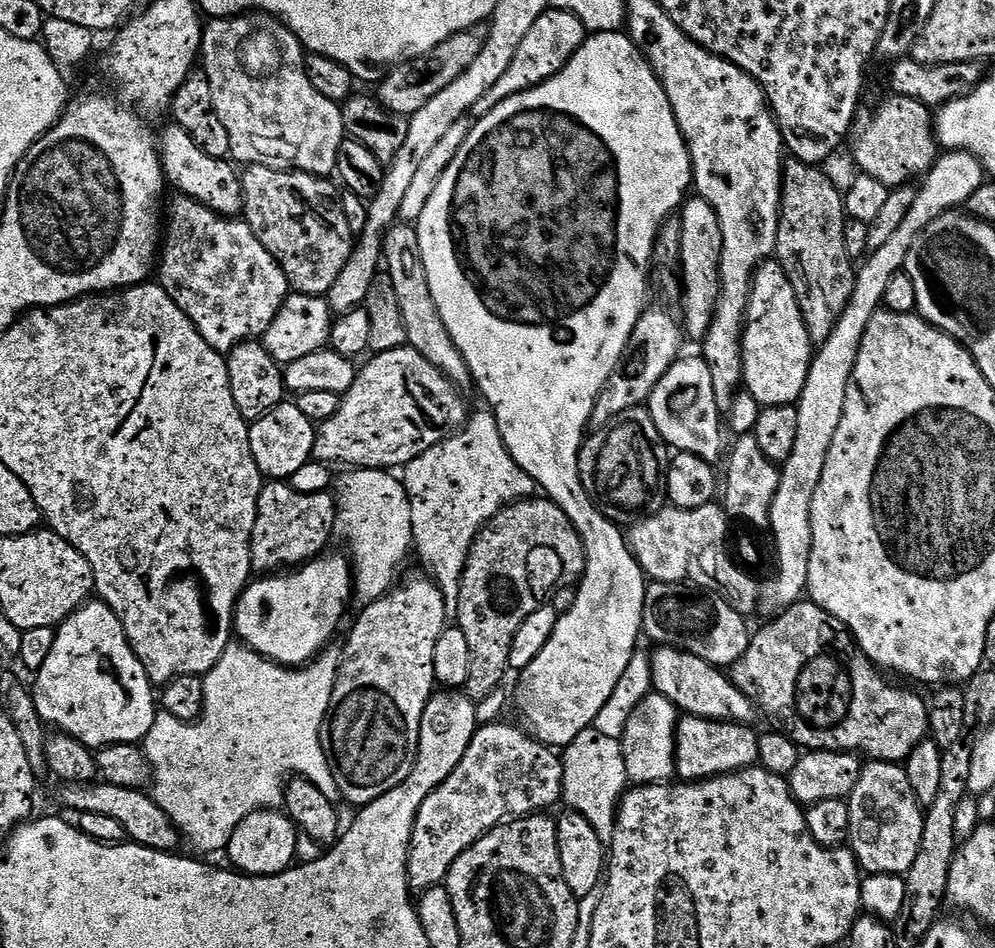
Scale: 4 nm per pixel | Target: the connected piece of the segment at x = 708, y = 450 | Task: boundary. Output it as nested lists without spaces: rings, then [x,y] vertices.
[[[684,354],[673,362],[670,370],[662,374],[662,382],[654,386],[646,407],[650,418],[654,418],[654,426],[658,426],[658,434],[662,434],[669,449],[698,454],[698,458],[703,460],[719,461],[724,452],[726,428],[723,423],[720,425],[722,410],[714,398],[714,378],[703,355]]]

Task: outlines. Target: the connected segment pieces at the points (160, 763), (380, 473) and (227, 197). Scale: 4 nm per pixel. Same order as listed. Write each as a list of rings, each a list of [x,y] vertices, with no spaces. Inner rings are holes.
[[[233,642],[229,644],[228,649],[222,654],[219,662],[208,671],[208,675],[203,677],[204,712],[201,714],[199,720],[187,724],[178,718],[174,718],[174,714],[163,710],[157,711],[154,726],[149,730],[147,736],[144,737],[142,748],[147,755],[148,763],[154,769],[154,787],[156,786],[156,792],[154,791],[155,802],[171,818],[177,828],[180,829],[181,837],[187,843],[189,840],[194,847],[201,848],[204,852],[216,852],[219,848],[220,851],[227,849],[229,838],[246,817],[255,812],[261,812],[264,808],[276,810],[283,805],[284,785],[293,774],[314,782],[314,786],[318,786],[318,790],[322,790],[322,794],[326,794],[328,800],[336,802],[341,799],[342,784],[338,779],[337,773],[334,771],[333,761],[330,759],[329,753],[326,751],[325,741],[322,739],[322,733],[325,731],[326,721],[332,707],[336,673],[339,670],[340,665],[336,663],[336,652],[329,652],[326,648],[307,666],[285,666],[277,664],[274,660],[266,659],[266,657],[257,653],[255,649],[245,646],[243,643]]]
[[[355,469],[347,480],[345,493],[340,497],[337,509],[337,525],[345,538],[356,547],[356,564],[354,560],[353,595],[359,607],[373,604],[395,585],[394,578],[398,566],[411,553],[413,538],[413,518],[410,513],[408,492],[399,477],[385,469]]]
[[[175,122],[169,124],[164,136],[162,132],[158,140],[165,181],[171,187],[173,184],[179,195],[197,200],[202,206],[208,207],[222,217],[239,217],[244,210],[244,185],[241,173],[228,160],[210,158],[210,154],[206,154],[206,150],[202,150],[198,142],[194,142],[194,138],[190,138],[190,134],[186,134],[186,130],[182,130],[179,124]]]

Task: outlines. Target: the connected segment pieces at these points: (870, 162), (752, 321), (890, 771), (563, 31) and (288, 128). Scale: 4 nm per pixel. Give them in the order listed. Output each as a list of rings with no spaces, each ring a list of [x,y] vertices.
[[[895,94],[889,97],[869,122],[868,129],[861,134],[854,159],[863,175],[878,178],[878,182],[891,190],[905,187],[909,183],[908,176],[919,177],[927,173],[938,159],[938,141],[934,131],[934,116],[927,104]]]
[[[779,262],[761,264],[756,277],[752,280],[752,293],[748,307],[748,322],[744,325],[744,383],[746,392],[752,395],[765,408],[795,405],[806,386],[808,371],[812,365],[814,345],[808,326],[804,321],[804,312],[800,309],[794,286],[786,278]]]
[[[872,762],[860,773],[860,781],[847,797],[850,826],[847,843],[865,873],[904,876],[914,866],[922,846],[925,809],[910,786],[907,767],[887,762]]]
[[[560,8],[544,12],[542,18],[538,18],[538,22],[530,26],[530,34],[522,38],[522,44],[518,46],[518,52],[514,54],[514,60],[507,67],[506,74],[502,74],[502,78],[498,78],[498,82],[494,82],[494,86],[490,86],[490,90],[486,90],[482,98],[478,98],[478,102],[472,107],[471,115],[479,118],[490,114],[490,110],[506,102],[506,98],[530,90],[558,75],[568,65],[572,55],[584,45],[585,39],[585,26],[574,14],[563,12]]]
[[[241,14],[212,18],[207,21],[204,41],[200,43],[202,71],[210,82],[214,110],[222,126],[226,126],[226,135],[230,137],[231,159],[237,165],[257,164],[328,178],[336,172],[338,146],[342,146],[346,138],[344,113],[337,101],[322,98],[322,94],[310,86],[310,78],[304,73],[305,57],[296,53],[296,43],[294,33],[274,16]]]

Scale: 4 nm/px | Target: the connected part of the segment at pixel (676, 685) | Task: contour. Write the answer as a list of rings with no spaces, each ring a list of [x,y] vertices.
[[[660,646],[655,650],[657,652],[652,656],[652,684],[656,688],[653,689],[659,695],[665,696],[681,713],[701,716],[707,720],[726,720],[734,724],[747,725],[751,725],[752,719],[758,716],[756,705],[751,704],[746,694],[742,694],[742,690],[738,690],[731,679],[715,664],[707,664],[702,658],[673,646]]]

